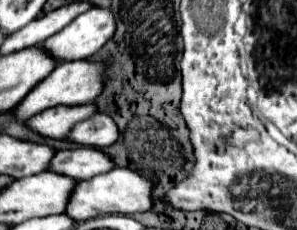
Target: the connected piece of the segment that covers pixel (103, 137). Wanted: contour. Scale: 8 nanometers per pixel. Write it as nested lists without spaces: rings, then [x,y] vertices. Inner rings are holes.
[[[96,113],[88,121],[78,123],[70,133],[68,139],[78,143],[78,145],[88,145],[88,147],[108,147],[116,143],[118,139],[118,127],[116,121],[110,115]]]

